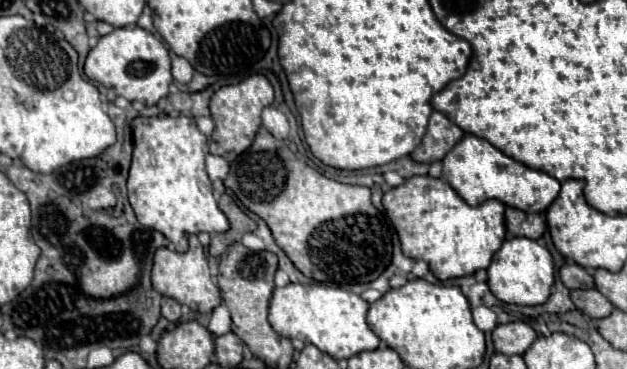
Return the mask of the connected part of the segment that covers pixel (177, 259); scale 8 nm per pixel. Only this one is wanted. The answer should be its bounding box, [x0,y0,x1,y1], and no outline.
[151,236,221,312]

